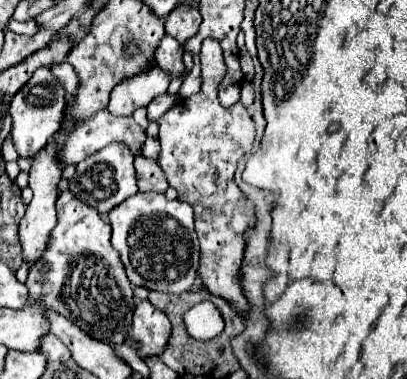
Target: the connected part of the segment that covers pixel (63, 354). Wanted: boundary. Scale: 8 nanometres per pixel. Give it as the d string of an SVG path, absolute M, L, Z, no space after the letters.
M52 333L46 335L46 339L40 341L40 349L38 351L44 353L48 361L60 361L60 363L64 363L64 361L70 359L68 347L64 347Z

